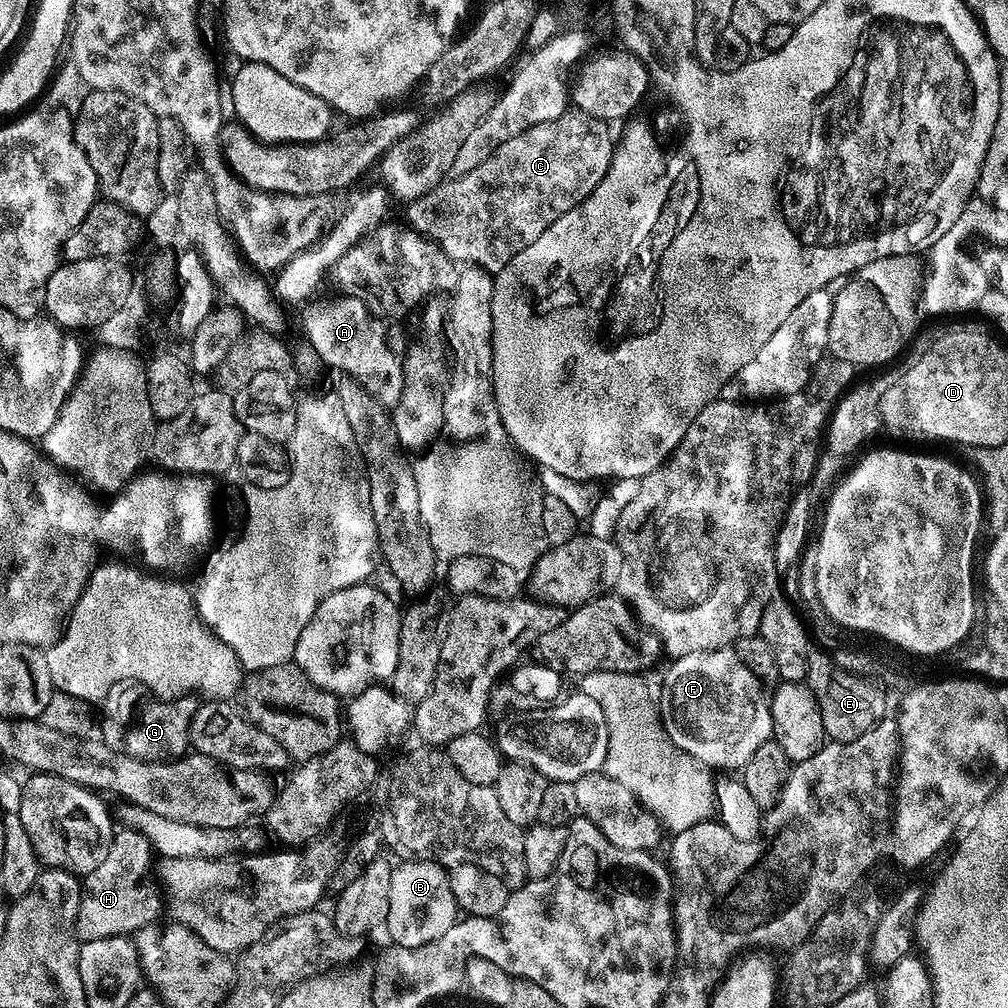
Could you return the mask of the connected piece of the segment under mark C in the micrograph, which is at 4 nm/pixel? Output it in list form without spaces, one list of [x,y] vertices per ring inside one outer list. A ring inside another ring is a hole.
[[[579,110],[563,112],[550,122],[538,122],[530,130],[502,142],[486,162],[478,162],[474,170],[445,179],[434,190],[407,205],[407,227],[437,244],[457,266],[480,268],[495,274],[502,271],[526,246],[538,242],[562,214],[574,210],[602,182],[612,161],[614,136],[607,123]]]

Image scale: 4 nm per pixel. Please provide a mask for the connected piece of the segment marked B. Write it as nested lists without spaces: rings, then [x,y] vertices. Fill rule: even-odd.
[[[409,860],[395,865],[391,874],[390,904],[384,931],[395,947],[416,949],[442,938],[458,919],[458,909],[450,890],[449,873],[432,861]]]

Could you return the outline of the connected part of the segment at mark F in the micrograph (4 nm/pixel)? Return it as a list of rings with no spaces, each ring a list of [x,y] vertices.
[[[732,646],[713,652],[690,652],[677,660],[680,661],[669,670],[668,677],[664,680],[664,693],[661,691],[658,696],[660,721],[664,724],[670,742],[709,769],[743,769],[744,764],[750,762],[754,750],[758,750],[762,742],[773,739],[772,706],[760,679],[750,674],[746,666],[742,666],[736,649]]]

